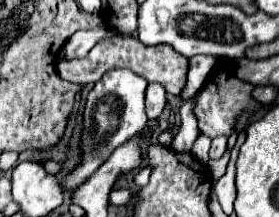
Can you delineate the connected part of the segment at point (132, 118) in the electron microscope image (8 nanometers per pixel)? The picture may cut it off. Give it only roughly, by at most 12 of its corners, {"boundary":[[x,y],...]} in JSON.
{"boundary":[[126,70],[106,72],[90,90],[84,128],[96,112],[120,124],[104,148],[64,176],[74,190],[146,122],[148,82]]}

